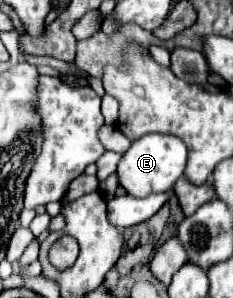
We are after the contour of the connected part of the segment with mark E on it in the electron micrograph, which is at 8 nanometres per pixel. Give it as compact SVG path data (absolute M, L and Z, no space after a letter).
M148 133L134 141L130 149L122 155L118 163L120 185L134 197L146 197L150 193L164 193L174 187L174 183L184 175L188 161L188 147L176 135L164 133Z

